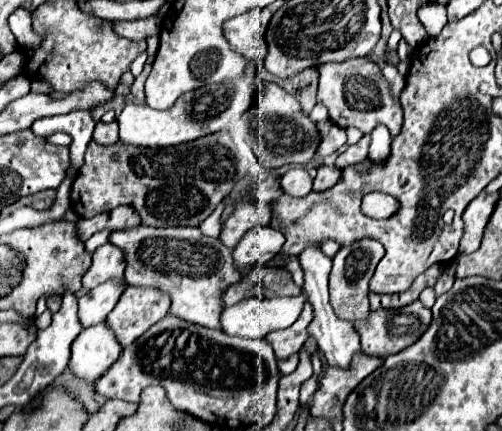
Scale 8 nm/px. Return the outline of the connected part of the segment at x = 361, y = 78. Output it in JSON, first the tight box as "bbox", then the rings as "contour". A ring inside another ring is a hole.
{"bbox":[317,58,403,136],"contour":[[[353,58],[337,64],[319,64],[319,90],[317,102],[329,110],[329,118],[339,128],[361,128],[363,134],[369,134],[377,124],[385,124],[395,136],[401,130],[403,110],[399,100],[395,100],[389,92],[387,80],[381,76],[381,68],[377,62],[369,58]]]}

